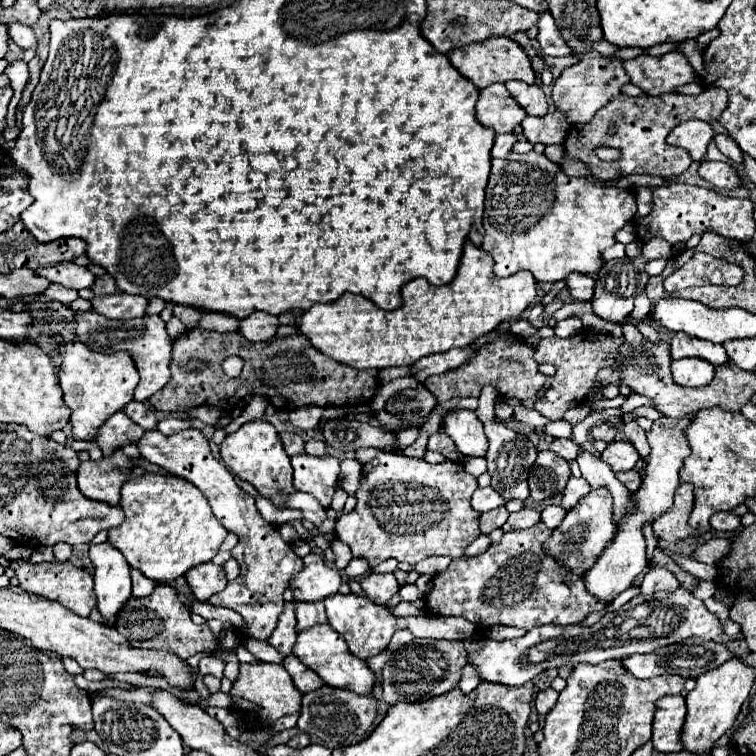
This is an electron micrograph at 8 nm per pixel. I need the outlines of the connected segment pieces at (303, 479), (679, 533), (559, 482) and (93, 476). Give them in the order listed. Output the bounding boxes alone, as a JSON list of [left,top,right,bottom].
[[292,453,340,509],[654,483,699,541],[528,451,570,501],[78,451,134,505]]

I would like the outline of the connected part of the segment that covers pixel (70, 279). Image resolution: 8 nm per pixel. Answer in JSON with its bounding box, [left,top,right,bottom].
[34,263,94,291]

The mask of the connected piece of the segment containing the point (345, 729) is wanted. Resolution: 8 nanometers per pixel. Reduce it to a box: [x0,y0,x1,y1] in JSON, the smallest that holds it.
[298,687,376,747]

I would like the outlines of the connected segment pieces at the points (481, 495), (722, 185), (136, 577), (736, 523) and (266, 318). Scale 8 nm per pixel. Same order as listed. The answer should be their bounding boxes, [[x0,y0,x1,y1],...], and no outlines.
[[470,487,504,513],[698,161,740,189],[132,569,156,597],[710,511,740,531],[240,313,280,341]]

